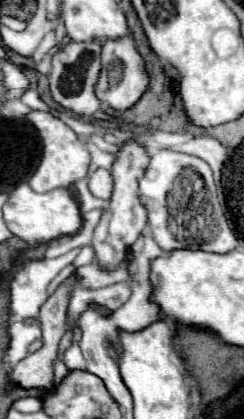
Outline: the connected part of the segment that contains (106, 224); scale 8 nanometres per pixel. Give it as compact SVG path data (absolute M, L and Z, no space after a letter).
M129 139L119 145L117 159L111 167L113 181L115 181L113 197L109 199L107 209L105 209L101 221L95 229L95 235L93 235L93 249L95 249L99 265L103 265L103 267L121 263L127 255L127 249L137 241L137 237L141 235L141 231L147 223L147 209L143 207L143 203L139 201L139 195L137 195L139 193L137 183L147 167L147 163L149 163L149 153L139 139Z

